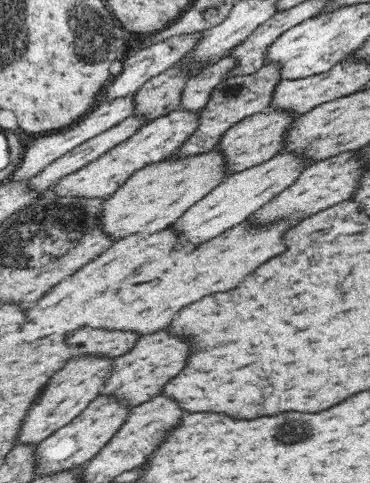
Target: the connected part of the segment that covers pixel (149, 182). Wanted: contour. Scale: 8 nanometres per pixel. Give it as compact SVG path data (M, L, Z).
M217 148L188 157L172 154L170 158L135 171L121 188L103 200L100 227L112 240L136 236L137 233L158 233L180 219L182 214L219 186L226 177L225 159Z

